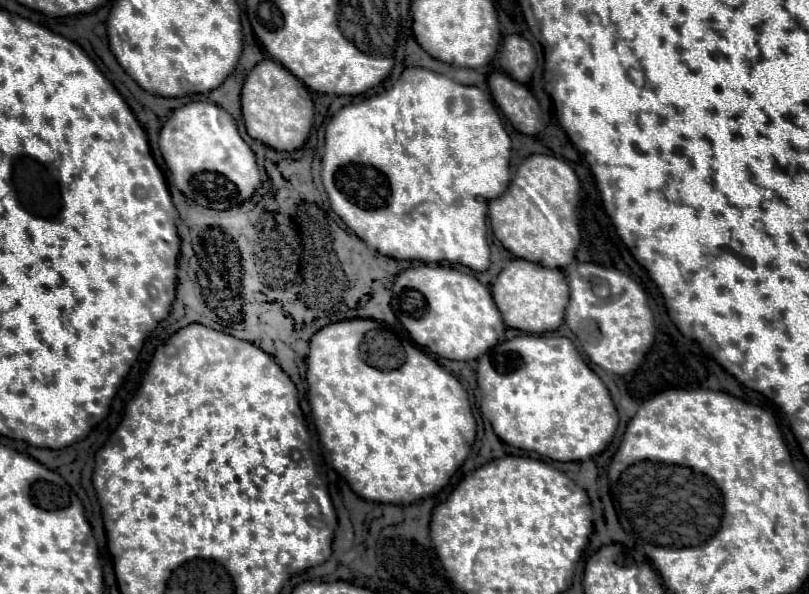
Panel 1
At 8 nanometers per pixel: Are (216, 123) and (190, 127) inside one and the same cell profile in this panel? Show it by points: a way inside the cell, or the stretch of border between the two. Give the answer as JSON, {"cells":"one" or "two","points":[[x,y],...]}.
{"cells":"one","points":[[217,130],[215,136]]}

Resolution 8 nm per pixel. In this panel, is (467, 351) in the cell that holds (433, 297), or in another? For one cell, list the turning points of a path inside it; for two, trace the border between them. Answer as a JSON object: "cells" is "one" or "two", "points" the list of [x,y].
{"cells":"one","points":[[466,333],[462,350]]}

